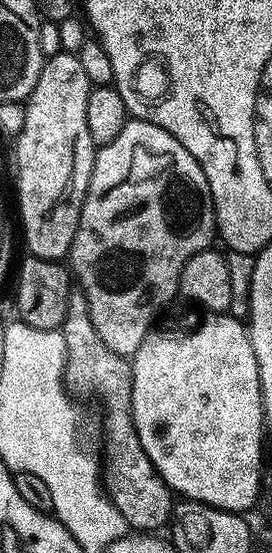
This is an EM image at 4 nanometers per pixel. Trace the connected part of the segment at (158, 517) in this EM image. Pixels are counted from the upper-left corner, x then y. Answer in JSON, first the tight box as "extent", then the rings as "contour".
{"extent":[62,302,174,534],"contour":[[[73,302],[68,305],[68,316],[64,320],[62,331],[66,338],[69,361],[73,365],[80,364],[81,370],[96,383],[97,390],[104,395],[104,400],[108,403],[108,456],[112,459],[111,495],[131,529],[139,530],[144,534],[151,533],[153,530],[160,530],[156,528],[162,527],[163,524],[165,527],[169,523],[174,503],[174,493],[169,488],[168,483],[161,478],[154,462],[150,462],[150,458],[138,438],[136,428],[132,424],[132,366],[129,357],[119,356],[117,352],[110,350],[110,346],[106,346],[106,342],[102,340],[98,330],[95,329],[91,314],[88,312],[87,303]]]}

